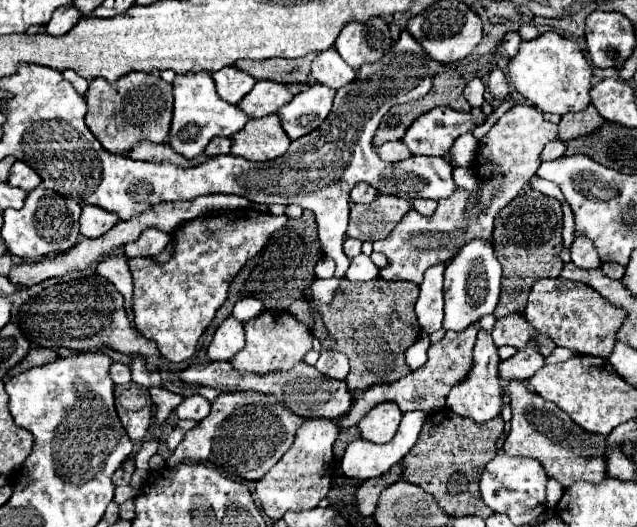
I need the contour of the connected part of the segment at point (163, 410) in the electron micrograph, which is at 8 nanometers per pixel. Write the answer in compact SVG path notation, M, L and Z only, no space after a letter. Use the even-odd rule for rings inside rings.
M150 388L150 396L152 396L152 402L156 406L156 418L154 418L154 428L158 428L168 416L170 412L184 400L184 396L180 394L174 394L166 388Z

